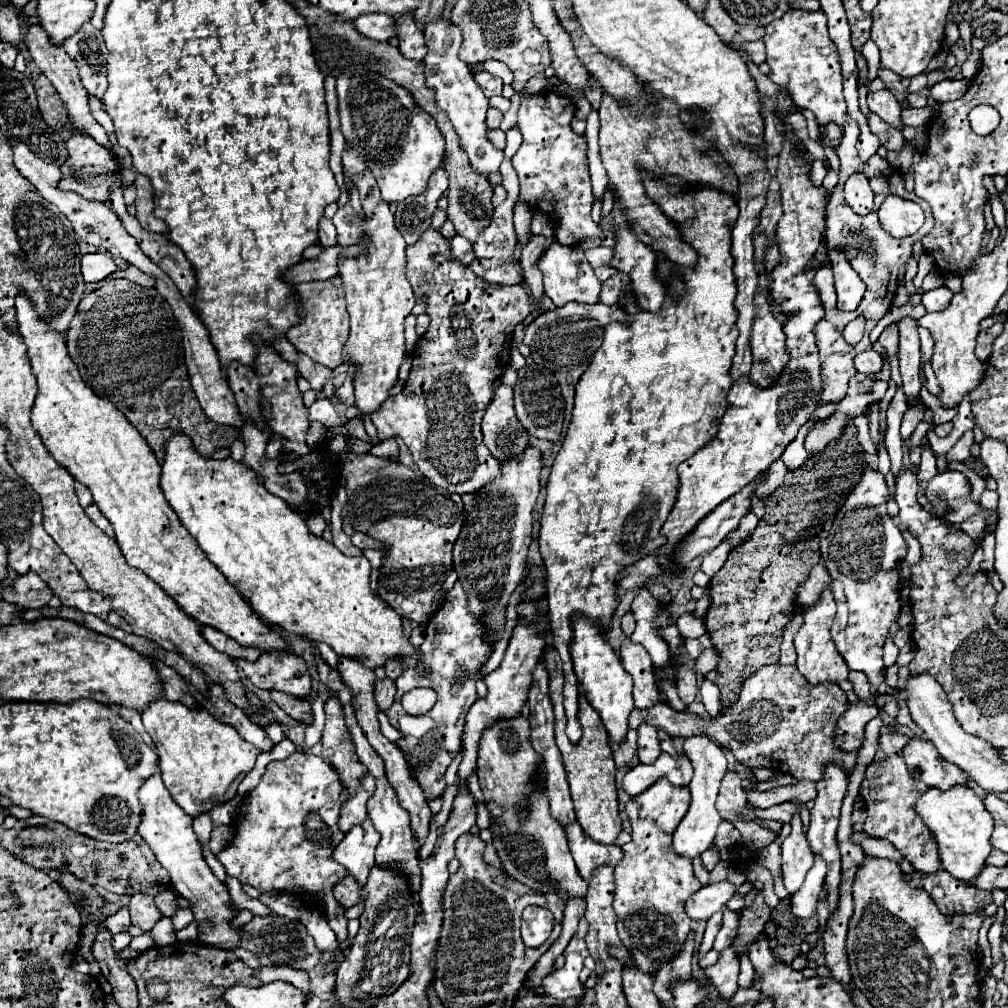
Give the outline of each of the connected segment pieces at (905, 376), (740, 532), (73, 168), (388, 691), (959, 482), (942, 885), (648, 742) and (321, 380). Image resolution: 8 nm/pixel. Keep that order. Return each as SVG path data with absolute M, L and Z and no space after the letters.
M902 317L898 321L900 329L900 347L898 347L898 361L900 361L900 373L902 373L902 387L908 397L908 403L912 405L912 399L918 399L920 393L920 339L918 339L918 321L912 317Z
M748 511L748 513L746 513L746 517L740 521L738 529L730 533L732 545L736 547L738 543L742 543L742 541L744 541L744 539L754 531L754 527L756 527L756 525L758 525L758 517L756 517L756 513L754 513L754 511Z
M74 133L66 141L66 149L68 149L68 157L62 163L62 167L60 167L62 179L58 181L58 189L62 189L62 191L76 191L84 199L104 201L108 197L108 187L112 185L112 171L116 167L114 155L108 149L96 145L96 141L92 137L80 135L80 133Z
M390 677L376 679L376 683L374 683L374 701L378 705L378 711L388 711L392 707L394 693L396 693L396 685Z
M944 471L930 479L926 487L926 499L930 511L952 525L962 525L974 515L982 515L986 529L998 521L996 509L984 509L980 503L972 501L972 487L964 473Z
M938 869L936 873L910 873L904 875L906 881L916 887L930 893L932 901L938 905L940 913L944 915L956 915L956 913L974 913L976 909L984 907L992 901L990 891L982 891L974 885L968 885L952 875L948 871Z
M640 725L638 727L638 759L656 761L658 755L660 755L660 741L656 735L656 727Z
M300 355L296 367L298 367L298 373L310 383L310 387L312 387L314 391L322 391L322 387L332 379L332 373L334 373L332 369L314 363L314 361L308 359L306 355Z

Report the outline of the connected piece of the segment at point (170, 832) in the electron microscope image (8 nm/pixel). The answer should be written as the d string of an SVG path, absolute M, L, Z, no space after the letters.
M158 769L138 789L138 799L142 805L142 817L140 817L142 821L140 821L138 833L148 843L148 847L154 851L156 859L168 871L174 889L192 903L192 911L198 921L200 941L206 945L216 945L220 949L236 947L240 941L240 931L228 925L228 921L236 915L236 911L230 909L228 889L224 887L224 883L216 879L212 869L206 865L198 839L192 831L192 817L184 813L184 809L172 799L170 791L162 783Z

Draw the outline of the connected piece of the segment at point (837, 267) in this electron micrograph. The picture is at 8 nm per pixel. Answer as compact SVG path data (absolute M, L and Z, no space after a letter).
M824 245L816 253L816 266L821 267L826 262L834 267L834 279L836 279L836 293L838 293L838 309L854 311L864 295L866 285L856 275L856 271L850 267L848 259L840 255L840 251L828 251Z

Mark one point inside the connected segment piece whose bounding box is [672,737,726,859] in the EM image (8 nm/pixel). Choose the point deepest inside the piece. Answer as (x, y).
(694, 835)

